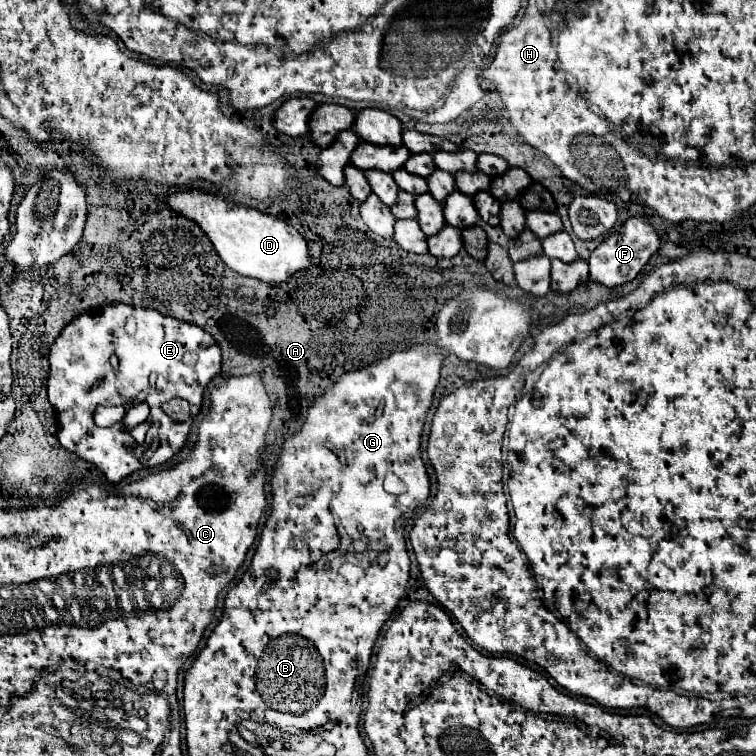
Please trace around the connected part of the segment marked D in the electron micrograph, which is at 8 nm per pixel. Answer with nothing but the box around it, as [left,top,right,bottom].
[165,190,311,284]

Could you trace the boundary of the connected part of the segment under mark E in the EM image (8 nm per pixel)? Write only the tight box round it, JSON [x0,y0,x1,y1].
[47,304,221,484]

